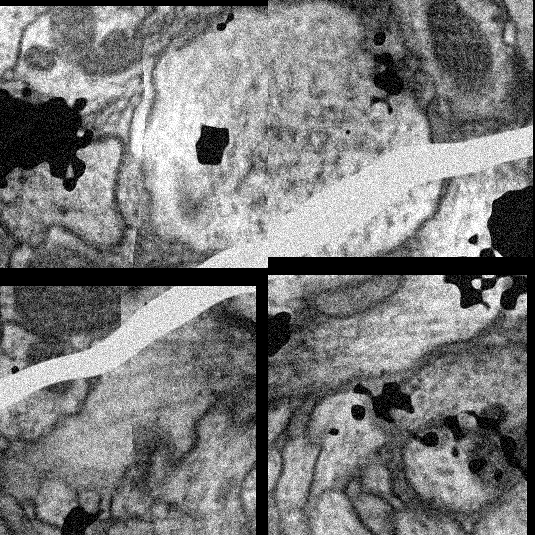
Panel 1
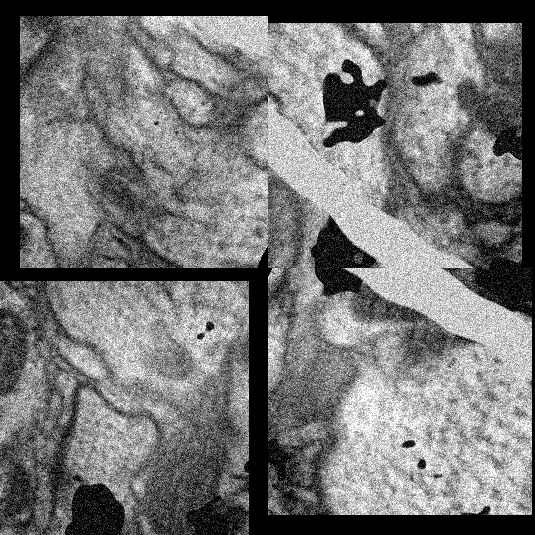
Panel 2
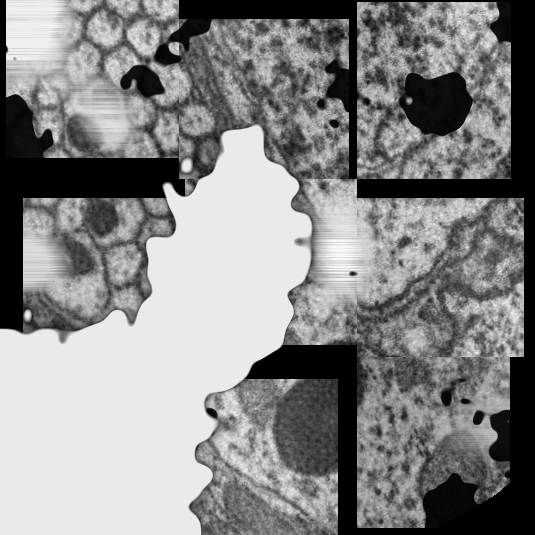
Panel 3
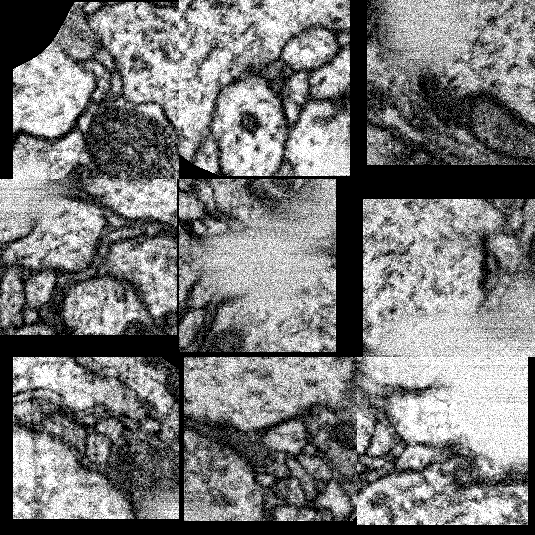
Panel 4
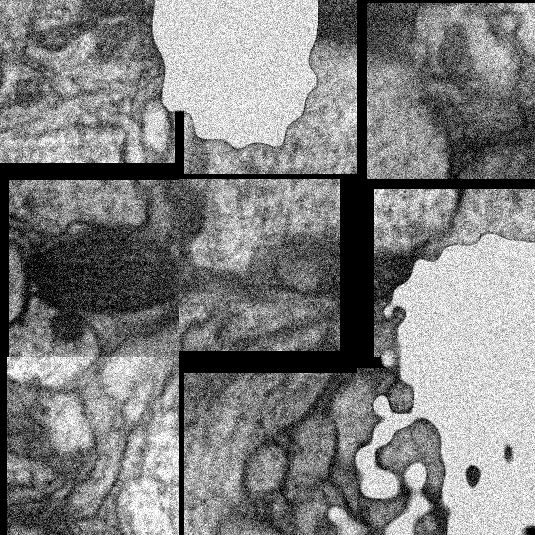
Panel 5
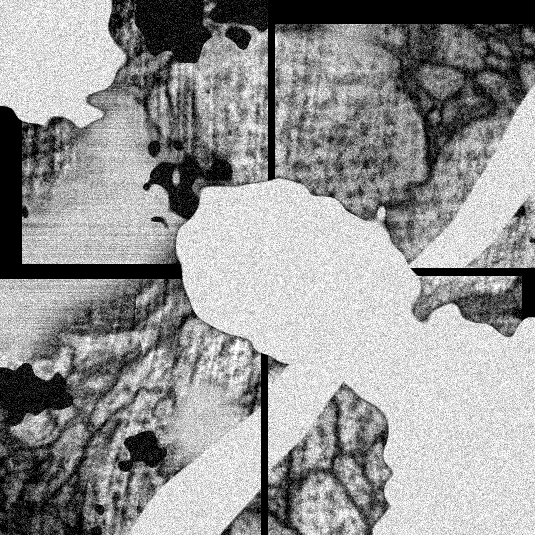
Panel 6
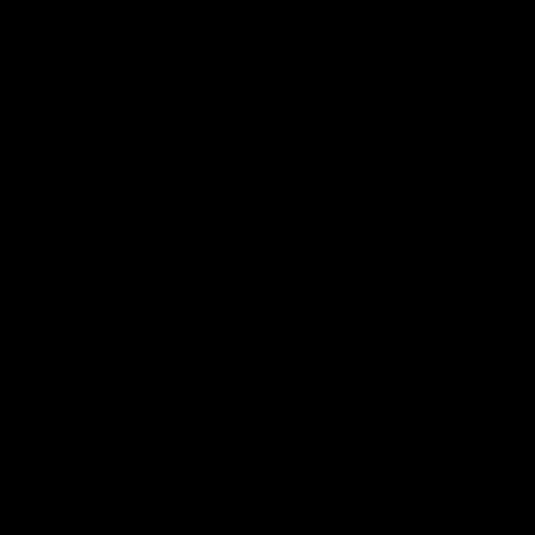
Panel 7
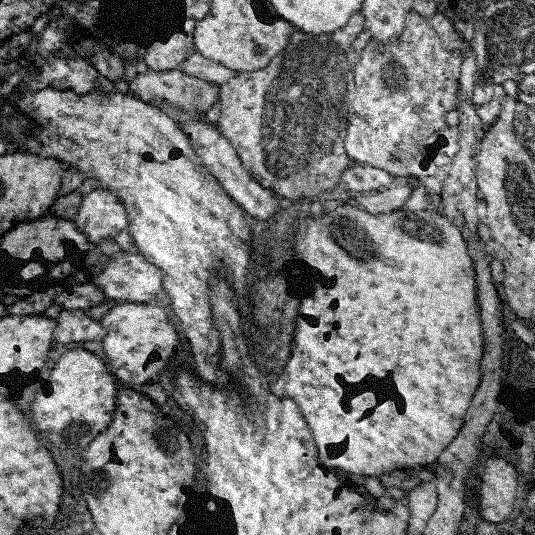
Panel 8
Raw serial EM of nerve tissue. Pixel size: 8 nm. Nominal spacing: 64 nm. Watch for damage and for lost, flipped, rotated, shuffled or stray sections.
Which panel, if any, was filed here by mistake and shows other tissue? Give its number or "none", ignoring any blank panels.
3

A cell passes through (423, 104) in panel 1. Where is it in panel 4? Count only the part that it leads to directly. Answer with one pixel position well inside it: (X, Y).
(494, 301)

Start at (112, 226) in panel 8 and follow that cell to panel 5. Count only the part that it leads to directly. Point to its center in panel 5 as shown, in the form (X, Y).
(266, 471)

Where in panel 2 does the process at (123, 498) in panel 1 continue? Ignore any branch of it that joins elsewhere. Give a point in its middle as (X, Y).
(119, 213)

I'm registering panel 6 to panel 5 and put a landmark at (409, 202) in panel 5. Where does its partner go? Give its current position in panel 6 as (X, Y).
(379, 184)

